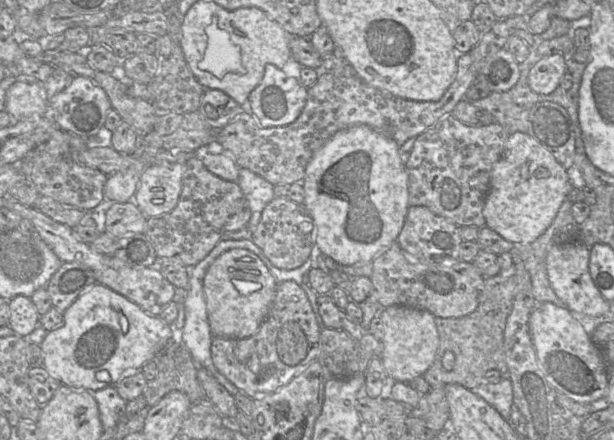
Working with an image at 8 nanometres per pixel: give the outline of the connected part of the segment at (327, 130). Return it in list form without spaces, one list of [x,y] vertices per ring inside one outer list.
[[[507,19],[497,20],[489,30],[482,33],[479,42],[468,53],[458,54],[455,79],[437,102],[403,99],[368,85],[358,76],[324,73],[308,88],[306,104],[293,123],[287,126],[261,127],[252,114],[244,111],[225,127],[216,130],[216,139],[208,145],[208,152],[229,154],[238,167],[250,170],[275,186],[302,182],[306,166],[314,153],[341,129],[364,124],[393,139],[400,147],[409,138],[416,138],[451,114],[457,103],[465,99],[467,90],[477,81],[483,59],[488,53],[505,48],[512,35],[506,21]]]

